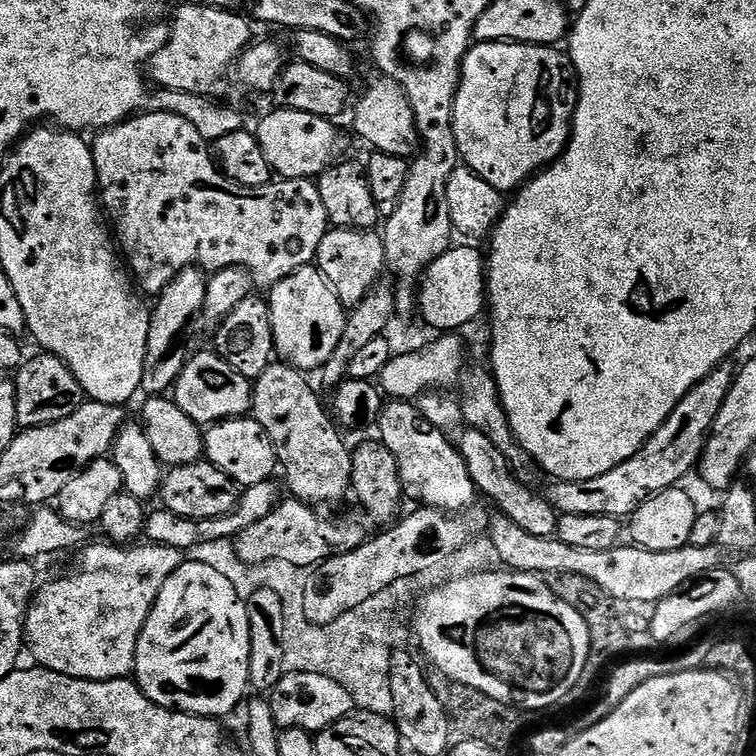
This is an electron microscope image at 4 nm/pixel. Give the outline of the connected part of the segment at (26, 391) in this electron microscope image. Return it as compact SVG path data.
M39 354L29 355L20 365L14 376L16 386L16 422L21 429L37 428L54 422L62 422L62 418L70 418L74 410L85 404L86 397L78 378L62 362L62 358Z

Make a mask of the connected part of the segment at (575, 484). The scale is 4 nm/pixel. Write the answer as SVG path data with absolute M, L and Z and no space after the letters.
M725 362L715 368L702 382L695 384L693 388L678 402L678 406L662 422L662 426L653 434L647 442L634 454L634 458L626 458L622 466L614 466L614 470L606 470L606 474L598 474L598 478L586 478L585 480L556 480L546 489L546 495L552 507L560 516L566 514L590 514L591 516L614 516L617 518L631 517L638 511L651 496L658 494L667 488L675 488L681 483L680 479L688 471L695 469L704 452L704 446L712 435L712 427L718 418L718 410L722 410L722 402L726 402L726 394L732 388L734 368L731 363Z

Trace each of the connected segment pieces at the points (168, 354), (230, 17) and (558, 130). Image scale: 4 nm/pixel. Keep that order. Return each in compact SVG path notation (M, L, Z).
M199 267L184 268L158 293L160 300L151 309L152 321L150 334L146 342L146 366L142 366L142 382L140 392L145 397L163 396L175 385L184 369L185 353L180 353L180 339L184 331L191 326L192 320L201 319L209 277Z
M203 2L182 5L172 20L172 37L168 45L158 49L152 61L146 64L151 83L153 80L160 88L199 96L211 93L211 88L237 63L240 53L253 43L253 25L247 15L239 16L238 13L226 8L211 8Z
M511 42L498 44L473 43L464 56L464 62L460 67L460 85L458 86L458 94L454 98L454 110L452 111L454 138L456 139L456 148L460 152L461 161L471 168L474 174L478 174L486 182L490 182L490 186L494 186L500 192L505 194L515 193L523 188L537 172L544 171L548 165L553 164L555 160L559 160L564 153L568 146L568 139L572 137L572 115L576 112L577 95L576 69L572 67L571 59L559 47L546 44L513 44Z

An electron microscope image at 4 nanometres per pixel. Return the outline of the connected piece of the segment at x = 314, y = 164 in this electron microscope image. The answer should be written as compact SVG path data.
M276 108L254 128L256 140L266 154L266 162L277 177L285 180L310 180L319 178L327 168L341 159L344 136L327 116L315 116L289 108Z

